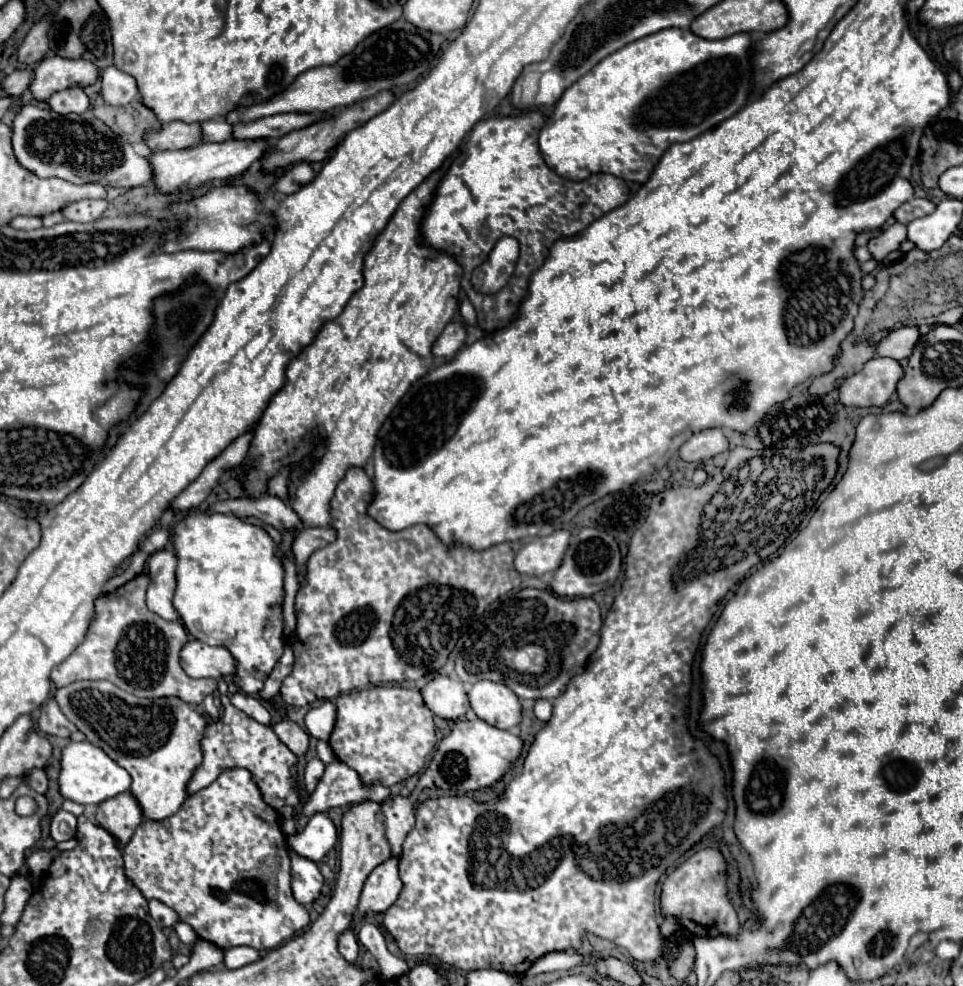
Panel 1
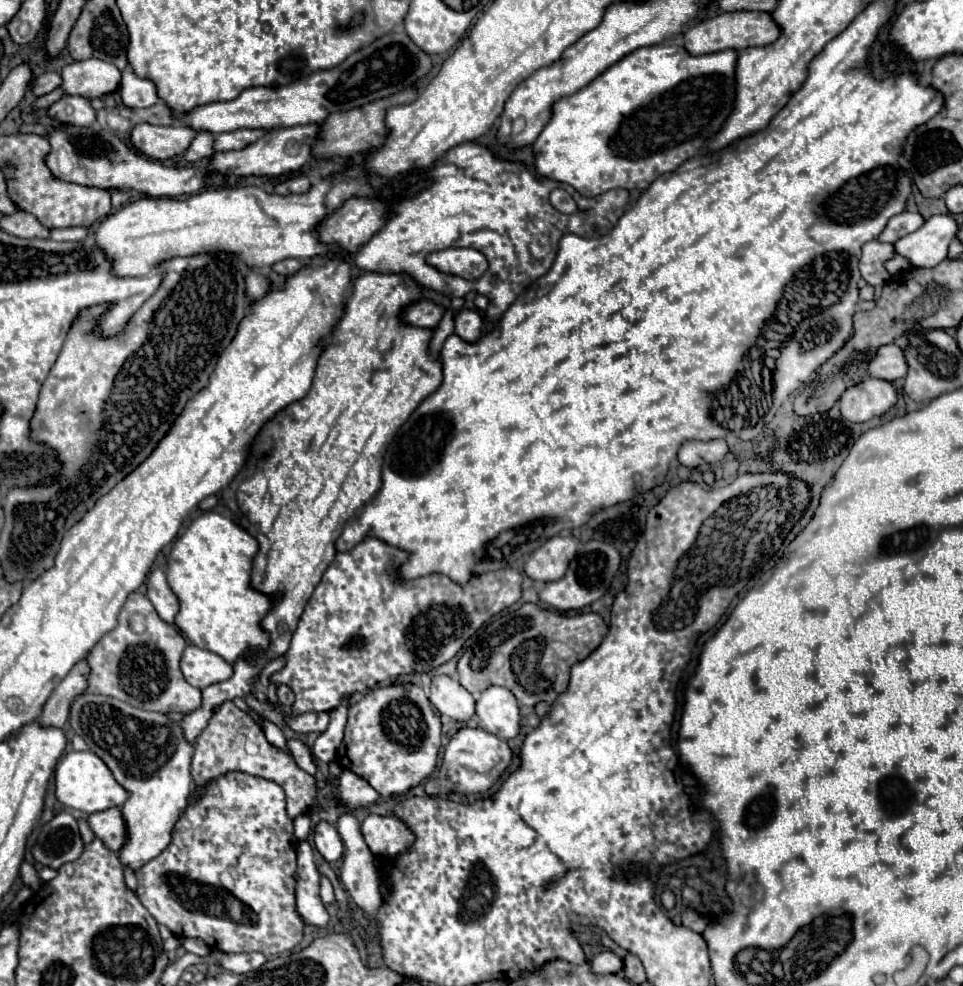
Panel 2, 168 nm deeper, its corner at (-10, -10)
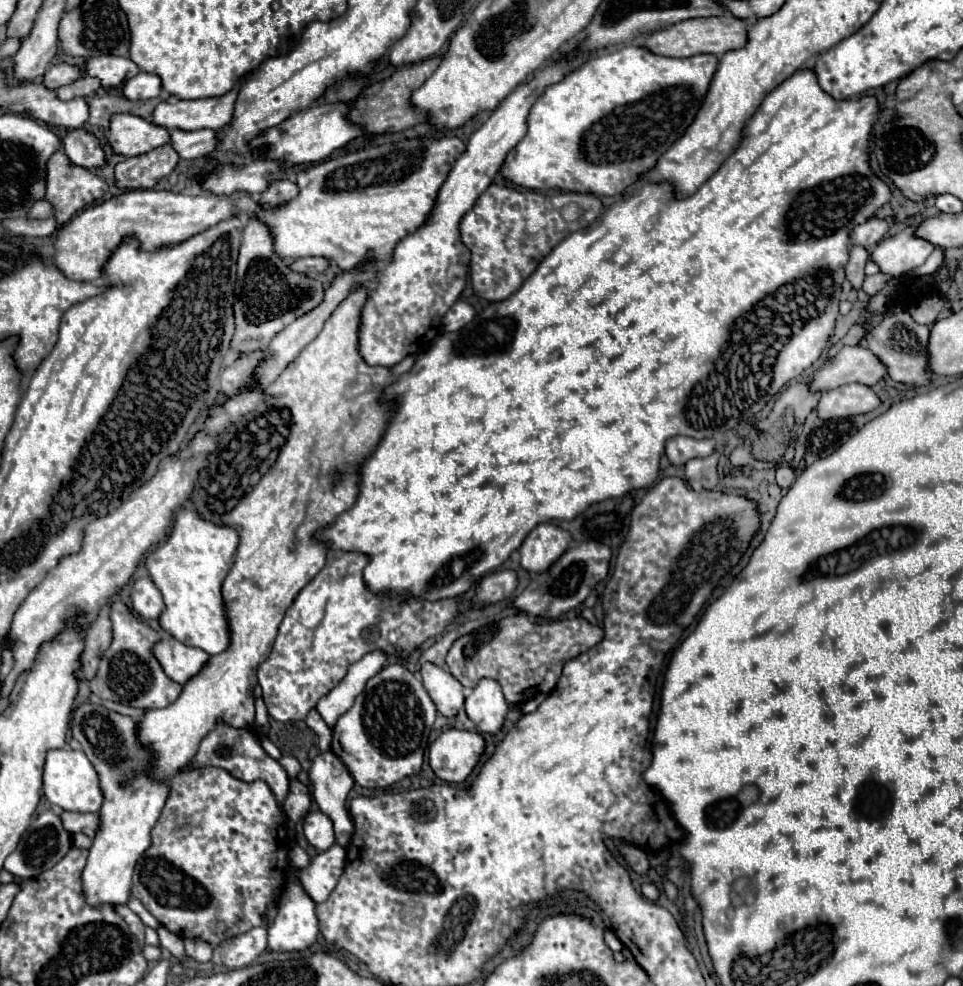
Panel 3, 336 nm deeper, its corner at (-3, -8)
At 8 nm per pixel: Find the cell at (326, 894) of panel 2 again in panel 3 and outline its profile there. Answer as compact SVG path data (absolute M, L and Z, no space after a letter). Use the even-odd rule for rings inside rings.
M293 846L293 850L289 852L289 860L291 860L291 864L295 866L295 868L305 868L305 866L309 866L309 856L307 856L307 852L301 848L301 846Z

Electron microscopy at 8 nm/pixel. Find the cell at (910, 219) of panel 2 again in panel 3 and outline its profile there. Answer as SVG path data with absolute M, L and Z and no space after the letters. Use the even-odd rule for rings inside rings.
M885 216L885 218L871 218L869 222L855 226L851 230L851 242L861 244L865 248L873 248L895 224L895 216Z

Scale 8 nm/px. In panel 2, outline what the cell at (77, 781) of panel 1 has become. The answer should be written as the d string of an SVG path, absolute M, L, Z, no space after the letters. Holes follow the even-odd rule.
M68 752L56 766L54 772L54 784L56 784L56 798L74 810L92 814L100 810L108 810L114 806L122 806L128 798L128 792L114 780L108 766L94 754L94 752Z

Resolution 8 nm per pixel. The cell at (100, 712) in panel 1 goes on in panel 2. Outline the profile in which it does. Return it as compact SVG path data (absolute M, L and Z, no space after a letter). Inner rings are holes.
M82 694L72 702L70 726L104 760L116 782L130 792L130 798L122 806L126 842L118 850L118 860L124 868L138 872L140 866L156 858L170 844L172 828L188 804L194 746L184 740L180 724L166 714L146 712L98 694Z

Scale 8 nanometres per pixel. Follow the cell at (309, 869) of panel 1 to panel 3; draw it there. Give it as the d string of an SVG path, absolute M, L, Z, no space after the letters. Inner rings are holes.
M291 880L277 906L275 922L269 926L269 950L291 952L311 946L319 934L315 906L301 882Z

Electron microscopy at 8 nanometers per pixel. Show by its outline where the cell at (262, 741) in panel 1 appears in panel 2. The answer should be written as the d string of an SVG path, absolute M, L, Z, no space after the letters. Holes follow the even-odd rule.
M224 702L218 708L218 712L212 716L212 720L208 722L206 730L196 740L196 748L194 748L194 756L192 756L194 784L196 784L196 788L200 788L208 780L218 778L230 770L266 778L266 780L272 780L278 786L282 786L282 790L286 794L286 812L290 818L306 814L310 810L312 802L316 800L314 776L300 770L290 754L268 744L262 728L258 728L256 722L246 712L236 708L234 702Z

